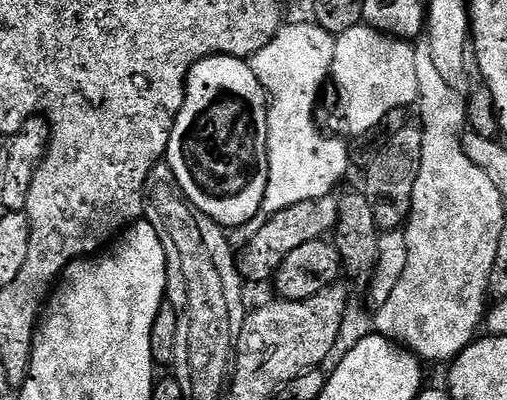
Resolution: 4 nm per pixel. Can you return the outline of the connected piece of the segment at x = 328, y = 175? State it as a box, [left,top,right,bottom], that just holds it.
[251,22,351,218]

